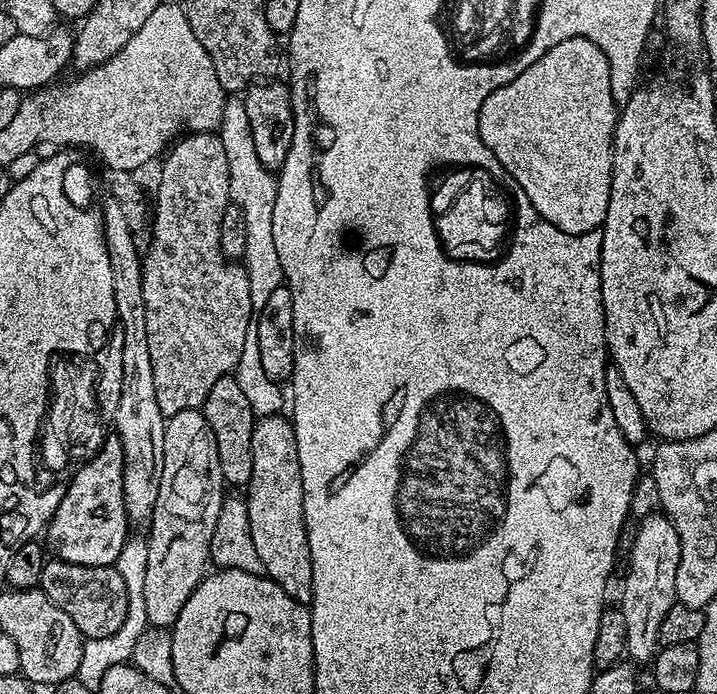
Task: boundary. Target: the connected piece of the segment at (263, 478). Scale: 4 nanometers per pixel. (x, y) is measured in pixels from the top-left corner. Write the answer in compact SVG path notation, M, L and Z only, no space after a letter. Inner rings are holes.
M287 415L261 416L254 430L254 470L246 486L250 534L262 558L263 575L274 581L290 598L305 606L312 602L312 555L304 521L302 470L298 466L298 438Z

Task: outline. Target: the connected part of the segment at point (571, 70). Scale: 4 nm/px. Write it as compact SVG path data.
M566 38L566 42L558 42L545 47L541 52L544 53L533 64L526 65L521 72L519 69L513 75L512 80L506 82L506 86L494 90L490 94L490 98L485 100L478 118L480 137L485 146L494 154L496 163L500 164L505 172L514 178L514 182L518 182L518 186L522 186L527 207L533 213L546 218L546 222L550 222L550 226L558 226L558 230L571 236L595 232L604 227L612 189L612 135L616 129L618 105L610 86L610 62L606 62L606 54L602 54L602 50L586 38Z

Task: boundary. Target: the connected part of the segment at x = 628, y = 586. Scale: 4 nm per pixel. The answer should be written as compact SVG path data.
M663 514L645 516L639 521L636 537L632 540L632 557L628 560L628 577L624 580L624 593L620 596L618 607L622 618L626 618L626 656L633 665L651 665L658 651L658 626L662 626L662 618L672 605L677 603L674 590L674 578L678 578L678 562L680 561L680 539L676 527Z

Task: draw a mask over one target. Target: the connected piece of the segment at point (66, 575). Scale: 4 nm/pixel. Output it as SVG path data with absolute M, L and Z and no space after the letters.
M49 558L42 570L39 589L54 606L58 606L58 610L70 614L74 626L78 626L81 636L87 639L106 638L126 622L126 582L122 582L122 574L118 574L115 566L78 566Z

